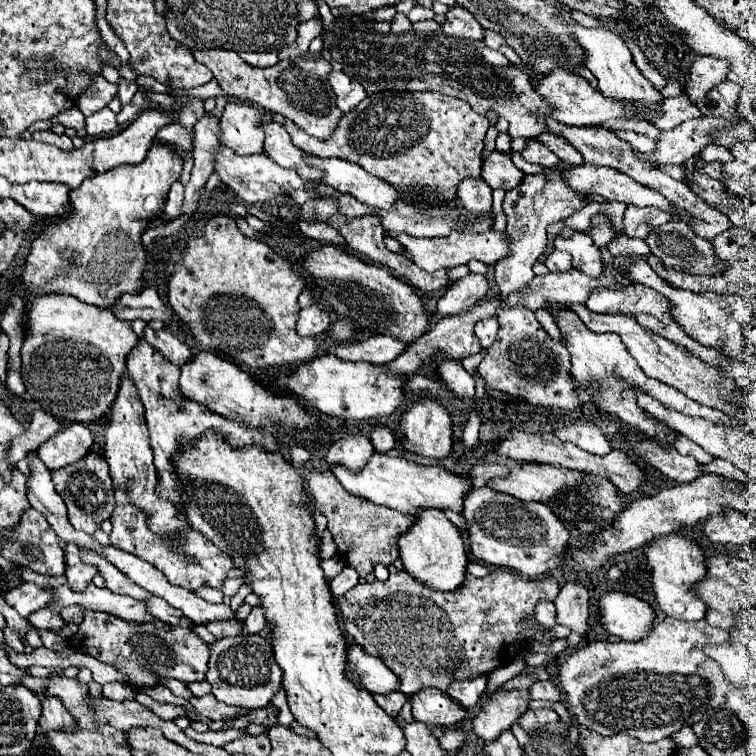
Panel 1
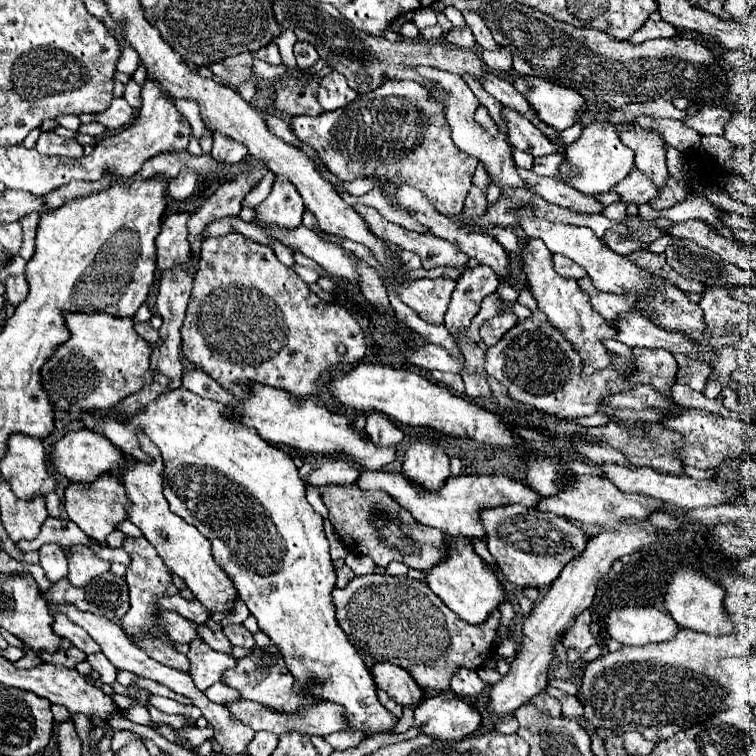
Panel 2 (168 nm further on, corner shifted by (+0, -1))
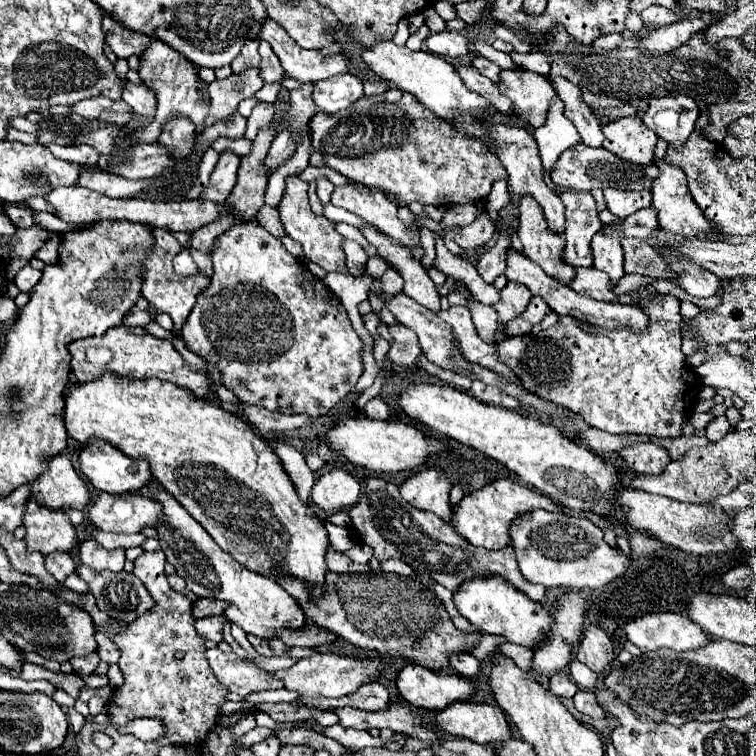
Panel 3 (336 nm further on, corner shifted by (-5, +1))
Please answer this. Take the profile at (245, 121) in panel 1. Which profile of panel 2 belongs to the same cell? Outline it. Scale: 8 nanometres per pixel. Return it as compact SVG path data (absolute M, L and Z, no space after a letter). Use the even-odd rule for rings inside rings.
M214 132L214 148L212 148L214 160L222 160L224 164L236 164L248 156L246 146L242 142L230 140L230 136L224 136L220 132Z

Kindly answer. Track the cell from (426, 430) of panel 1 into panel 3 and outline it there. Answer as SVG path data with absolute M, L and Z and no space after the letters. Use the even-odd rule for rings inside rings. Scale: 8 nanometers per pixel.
M427 468L423 472L413 474L401 486L401 496L415 508L427 510L443 518L445 522L451 520L451 504L449 504L449 478L437 470Z

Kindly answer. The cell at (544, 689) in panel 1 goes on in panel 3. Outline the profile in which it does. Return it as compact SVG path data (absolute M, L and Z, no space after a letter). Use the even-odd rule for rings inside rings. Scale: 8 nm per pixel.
M581 690L579 694L575 694L575 696L573 696L573 704L575 704L575 708L577 708L581 714L585 714L585 716L589 716L589 718L593 718L593 720L599 720L599 718L605 716L603 708L601 708L601 706L597 704L597 700L595 700L595 694L589 692L589 690Z

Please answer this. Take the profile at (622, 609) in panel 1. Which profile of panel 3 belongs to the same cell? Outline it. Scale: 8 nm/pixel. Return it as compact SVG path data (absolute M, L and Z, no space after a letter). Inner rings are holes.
M673 612L645 614L631 620L625 626L629 642L633 642L641 652L653 652L659 648L671 648L675 652L697 650L711 642L693 620Z

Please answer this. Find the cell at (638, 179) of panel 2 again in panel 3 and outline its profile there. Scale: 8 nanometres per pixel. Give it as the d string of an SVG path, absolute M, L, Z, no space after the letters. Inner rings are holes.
M605 190L605 200L607 200L607 208L613 216L617 218L627 218L633 212L641 210L641 208L649 208L651 206L651 192L643 190L643 192L631 192L631 190Z

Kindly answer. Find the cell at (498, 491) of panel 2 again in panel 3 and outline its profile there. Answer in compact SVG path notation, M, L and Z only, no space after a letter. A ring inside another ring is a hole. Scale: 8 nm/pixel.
M495 480L487 486L483 486L481 490L467 494L459 506L453 508L451 514L451 526L465 536L473 546L483 546L489 550L499 550L499 548L507 548L511 544L509 538L509 528L513 524L515 518L519 518L525 512L533 512L533 510L547 510L547 512L563 512L561 506L557 502L553 502L551 498L547 498L541 492L535 492L533 488L521 486L513 480Z

